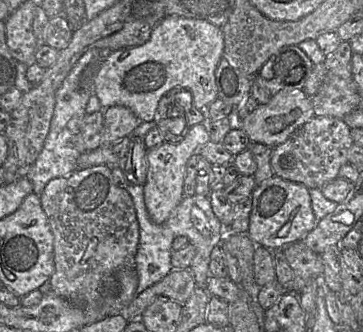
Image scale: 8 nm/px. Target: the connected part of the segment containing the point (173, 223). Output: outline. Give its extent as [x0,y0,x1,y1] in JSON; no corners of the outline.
[125,183,234,294]

